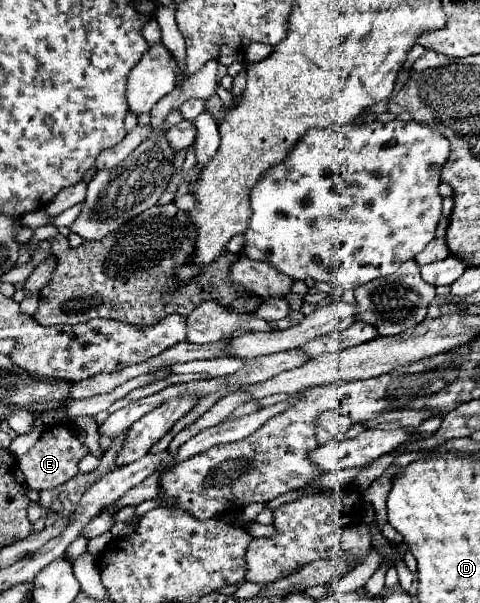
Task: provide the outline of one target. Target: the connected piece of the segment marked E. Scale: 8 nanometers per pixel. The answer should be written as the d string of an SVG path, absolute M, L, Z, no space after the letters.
M55 425L53 431L49 431L49 435L45 435L45 439L39 439L25 457L19 459L19 467L25 475L25 483L31 489L51 489L57 487L65 481L69 481L71 477L77 475L77 463L79 459L87 455L87 449L79 443L77 435L73 429L69 429L69 425Z

